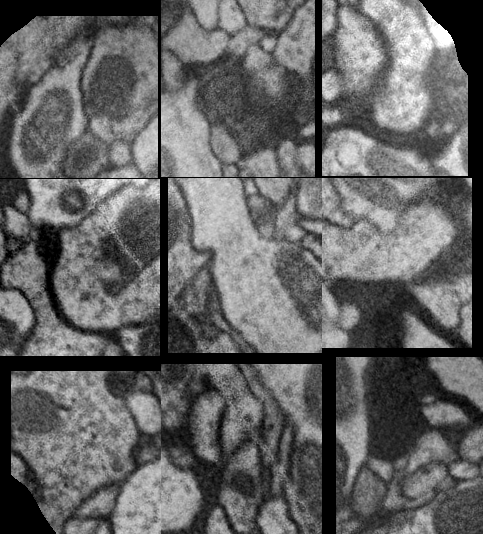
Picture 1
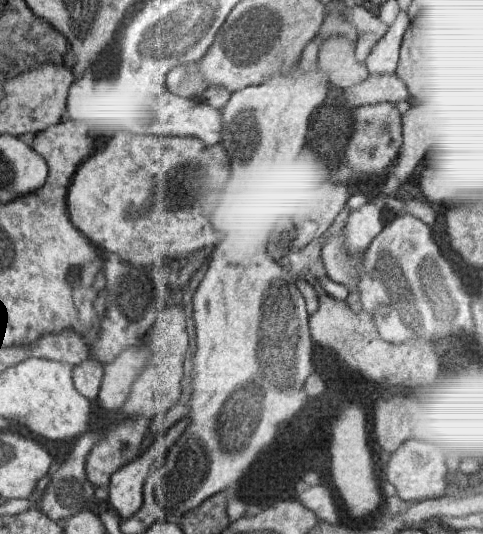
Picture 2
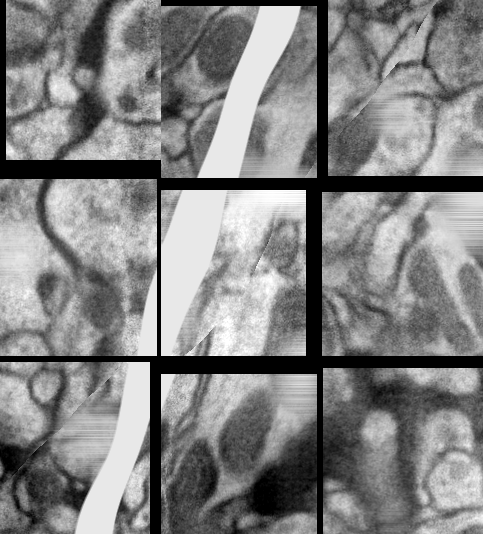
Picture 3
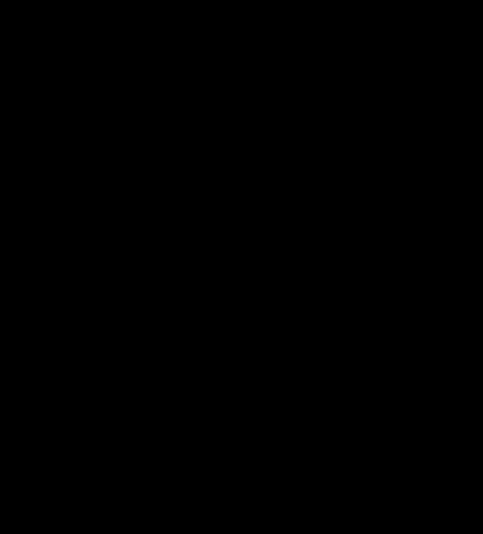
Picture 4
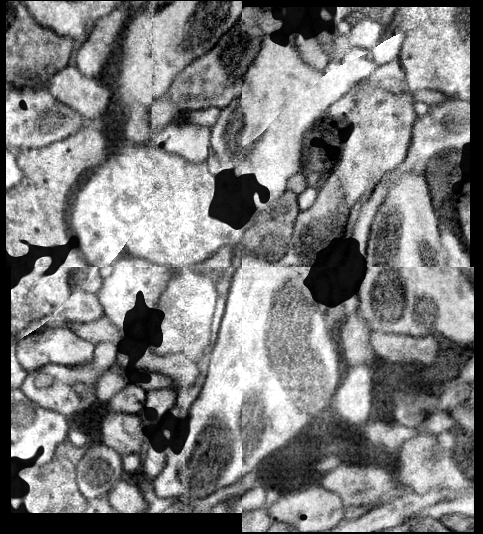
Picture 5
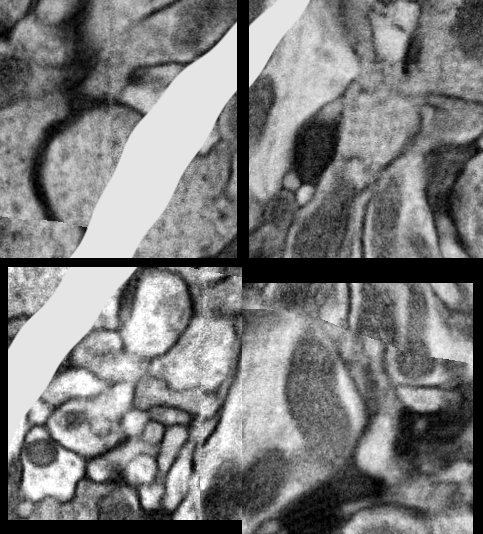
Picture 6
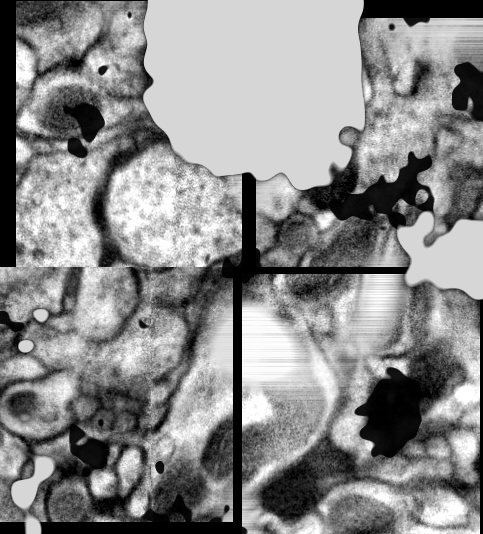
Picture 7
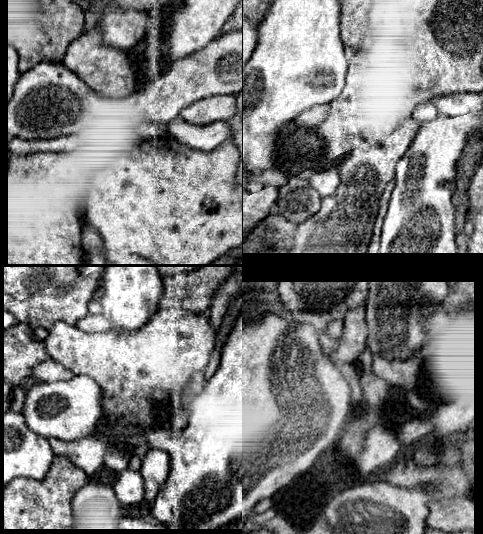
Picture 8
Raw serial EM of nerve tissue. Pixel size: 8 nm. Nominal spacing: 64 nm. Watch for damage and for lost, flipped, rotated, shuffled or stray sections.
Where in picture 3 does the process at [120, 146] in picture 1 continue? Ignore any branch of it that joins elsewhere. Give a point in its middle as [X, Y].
[191, 112]

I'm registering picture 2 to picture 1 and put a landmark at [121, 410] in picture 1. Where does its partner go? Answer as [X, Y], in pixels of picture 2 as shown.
[61, 297]

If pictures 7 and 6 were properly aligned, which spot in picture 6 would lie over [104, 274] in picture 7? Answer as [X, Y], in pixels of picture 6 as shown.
[160, 291]

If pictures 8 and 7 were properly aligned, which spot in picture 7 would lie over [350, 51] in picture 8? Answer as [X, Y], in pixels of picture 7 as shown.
[376, 78]

